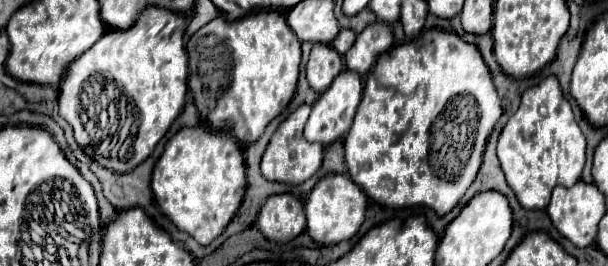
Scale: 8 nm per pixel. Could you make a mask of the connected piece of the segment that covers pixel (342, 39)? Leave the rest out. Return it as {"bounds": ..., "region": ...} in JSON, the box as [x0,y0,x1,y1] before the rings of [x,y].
{"bounds":[333,29,355,55],"region":[[[341,29],[339,35],[337,35],[335,41],[333,41],[333,47],[337,49],[337,53],[345,55],[347,49],[349,49],[353,43],[355,43],[355,33],[353,33],[351,29]]]}

